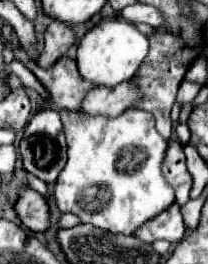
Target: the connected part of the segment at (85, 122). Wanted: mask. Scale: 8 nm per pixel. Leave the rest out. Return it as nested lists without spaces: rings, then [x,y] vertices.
[[[132,107],[118,117],[108,115],[84,115],[84,111],[60,111],[64,133],[68,141],[68,163],[56,179],[54,197],[64,213],[80,215],[82,223],[90,223],[108,233],[132,235],[140,225],[168,209],[176,197],[172,185],[162,175],[162,163],[168,151],[168,139],[164,139],[156,127],[152,113]]]

